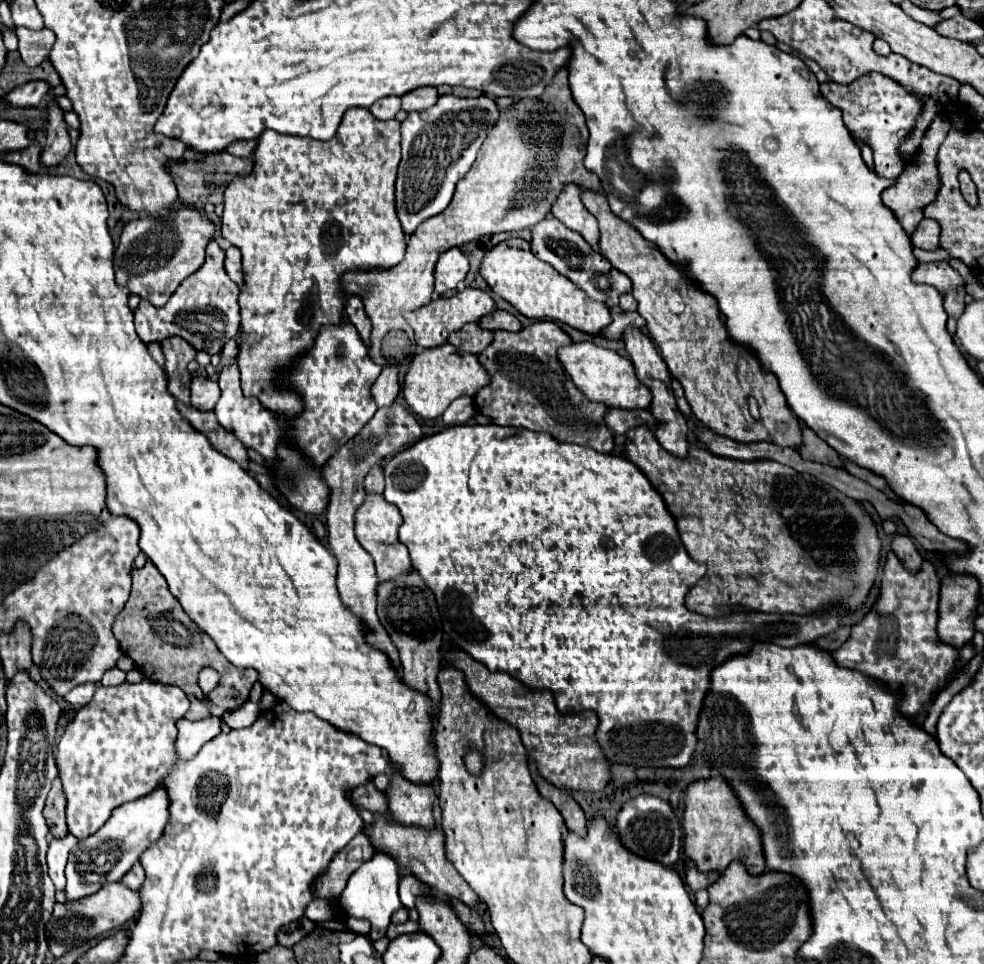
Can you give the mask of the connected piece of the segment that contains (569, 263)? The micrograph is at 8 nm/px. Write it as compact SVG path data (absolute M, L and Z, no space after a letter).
M547 217L531 227L531 249L541 261L553 265L561 275L571 279L579 289L587 293L587 297L595 301L611 303L617 301L623 293L631 291L631 279L625 273L615 269L601 253L589 247L589 243L579 233L571 231L555 217Z

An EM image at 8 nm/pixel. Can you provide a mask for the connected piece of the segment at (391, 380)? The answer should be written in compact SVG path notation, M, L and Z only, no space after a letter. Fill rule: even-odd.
M393 365L385 367L377 377L377 381L373 383L371 393L379 407L387 407L389 403L393 403L399 393L399 369Z

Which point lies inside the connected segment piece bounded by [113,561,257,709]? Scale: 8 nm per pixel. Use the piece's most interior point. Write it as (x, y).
(146, 629)

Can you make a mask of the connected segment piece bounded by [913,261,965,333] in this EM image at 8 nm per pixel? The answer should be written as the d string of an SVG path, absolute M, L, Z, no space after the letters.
M919 263L913 271L913 281L933 285L941 295L945 295L945 311L949 315L947 329L955 333L955 323L965 309L965 281L963 277L947 263Z

